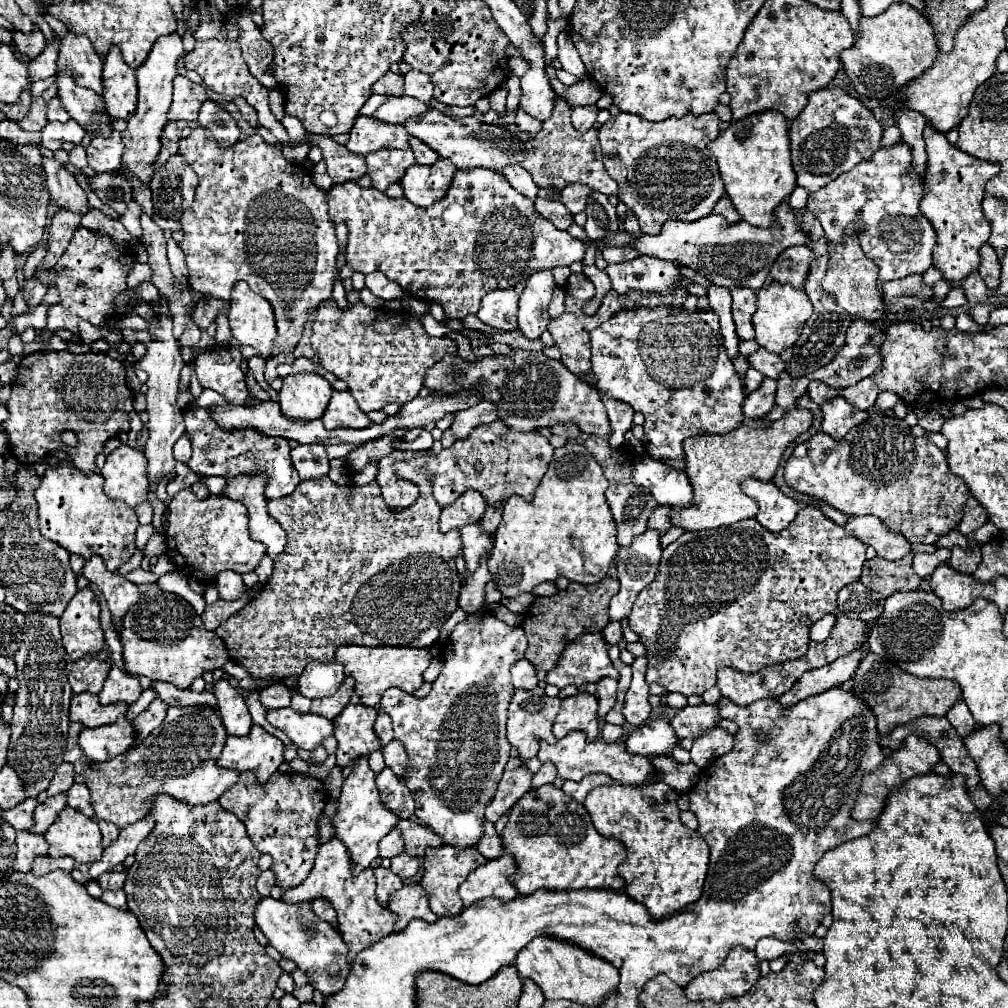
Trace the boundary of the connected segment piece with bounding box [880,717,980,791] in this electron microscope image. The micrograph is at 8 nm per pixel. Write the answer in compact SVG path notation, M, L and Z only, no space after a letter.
M922 717L912 723L898 725L890 735L880 735L880 745L898 749L910 733L924 733L924 739L938 747L942 759L948 763L952 773L960 773L966 777L966 787L972 791L980 783L976 763L968 755L968 749L960 735L956 735L956 729L948 723L946 717Z

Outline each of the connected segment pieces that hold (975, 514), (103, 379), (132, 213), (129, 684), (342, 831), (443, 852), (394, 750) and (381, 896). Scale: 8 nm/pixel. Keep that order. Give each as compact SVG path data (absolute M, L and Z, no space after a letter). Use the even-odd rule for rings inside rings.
M968 497L966 505L964 505L964 517L958 525L958 531L964 533L966 537L970 537L978 527L982 527L984 523L988 521L988 513L986 509L974 499L974 497Z
M36 351L32 355L22 357L18 363L18 375L12 383L12 393L6 401L8 419L4 421L4 431L8 433L8 443L12 455L22 465L32 465L40 459L44 459L52 451L66 451L74 465L82 471L94 471L96 469L96 455L102 451L104 443L118 435L120 431L130 429L130 411L132 411L134 393L126 385L126 369L120 361L112 359L106 353L70 353L70 351ZM64 431L74 431L78 437L76 447L68 447L62 443L60 435Z
M133 200L129 203L124 214L121 215L122 224L136 239L140 239L139 237L140 215L141 215L141 207L138 204L136 204L135 201Z
M112 665L98 697L100 697L100 703L104 703L104 705L106 703L118 703L118 701L132 705L140 697L140 693L142 693L140 681L136 677L124 673L120 667Z
M364 757L358 759L352 773L344 779L342 793L338 797L338 811L336 811L336 817L332 821L334 837L340 839L346 845L348 855L352 859L352 873L358 875L362 869L370 867L370 863L378 857L380 839L396 823L398 823L398 817L380 803L380 793L376 789L374 773L372 773L372 769L368 765L368 759L364 759Z
M442 845L438 849L428 849L424 855L424 875L420 885L428 891L430 897L430 909L438 915L438 917L454 917L460 915L464 905L460 901L458 895L458 887L462 885L462 881L480 865L484 865L486 859L484 855L480 855L476 849L454 849L450 845Z
M390 741L388 745L382 747L382 753L384 753L386 765L388 765L398 777L402 777L402 773L404 773L404 769L406 769L406 763L408 763L408 755L406 755L404 747L400 745L400 741Z
M384 867L374 869L374 875L376 875L376 881L378 881L376 899L380 901L380 905L386 905L390 893L398 891L404 885L404 881L398 875L394 875L390 869L384 869Z

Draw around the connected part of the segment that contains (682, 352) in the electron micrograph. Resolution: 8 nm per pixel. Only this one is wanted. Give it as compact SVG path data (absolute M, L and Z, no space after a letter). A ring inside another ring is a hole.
M640 307L630 311L620 311L608 321L596 327L590 335L592 339L592 369L598 377L598 391L624 401L634 407L634 411L646 417L642 443L652 459L670 461L684 455L682 441L692 435L724 435L734 431L742 421L744 389L734 371L730 357L726 355L720 321L712 309L708 311L684 311L666 307Z

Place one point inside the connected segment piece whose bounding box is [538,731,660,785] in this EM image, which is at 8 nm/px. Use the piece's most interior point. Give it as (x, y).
(574, 757)

